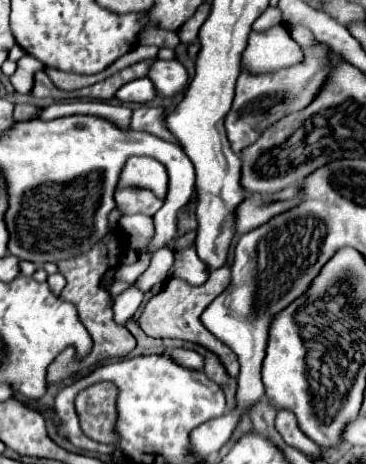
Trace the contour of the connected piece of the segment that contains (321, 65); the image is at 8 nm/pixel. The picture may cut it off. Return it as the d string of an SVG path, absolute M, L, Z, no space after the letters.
M314 42L312 46L302 48L302 52L304 52L302 62L276 72L266 72L266 74L252 74L246 70L240 72L236 82L234 102L226 116L226 134L236 154L240 154L244 146L250 146L264 132L266 126L272 126L280 118L306 108L320 94L322 86L332 74L332 68L344 62L342 56L332 52L322 42Z

